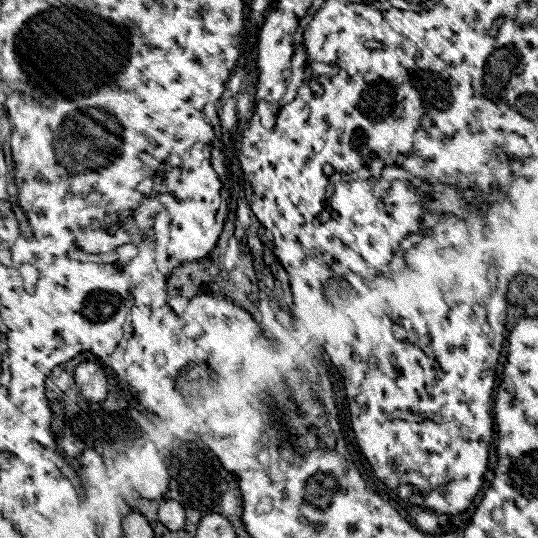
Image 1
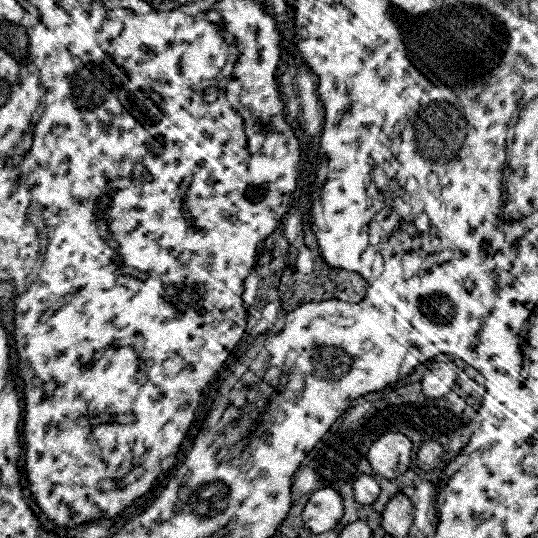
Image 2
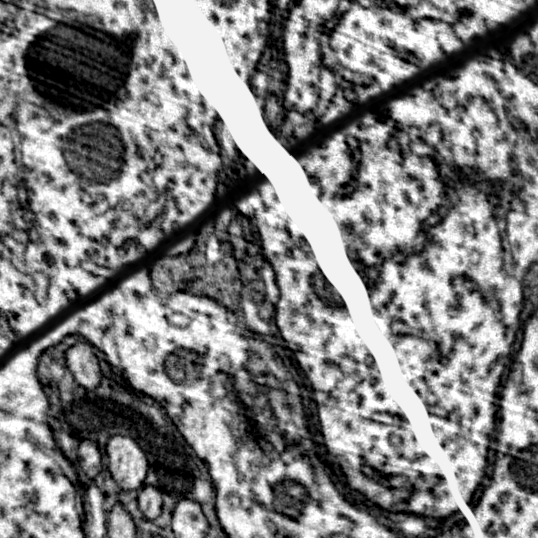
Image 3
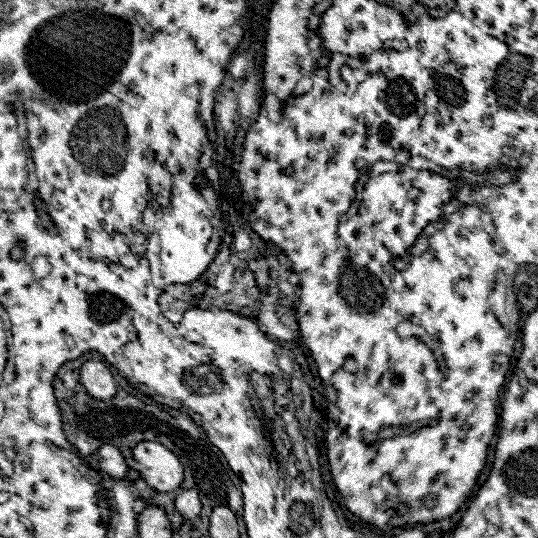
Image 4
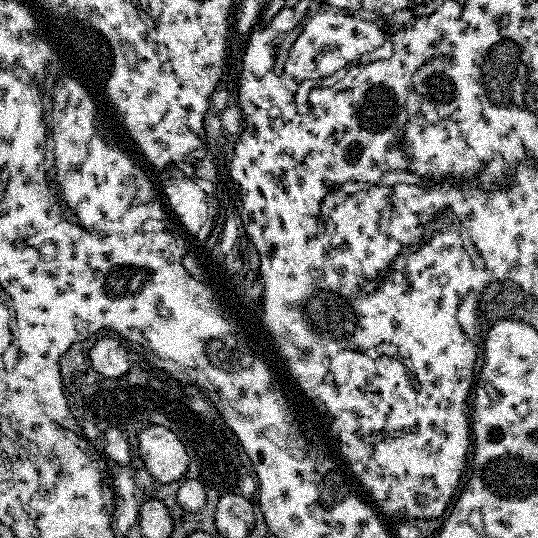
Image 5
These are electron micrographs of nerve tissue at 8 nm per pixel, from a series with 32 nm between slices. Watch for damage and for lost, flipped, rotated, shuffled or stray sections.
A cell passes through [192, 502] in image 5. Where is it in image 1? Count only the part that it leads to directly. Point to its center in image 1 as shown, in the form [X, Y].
[172, 516]

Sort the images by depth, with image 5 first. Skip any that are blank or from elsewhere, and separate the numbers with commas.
5, 4, 1, 3, 2

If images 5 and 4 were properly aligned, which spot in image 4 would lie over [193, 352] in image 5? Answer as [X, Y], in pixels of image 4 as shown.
[169, 382]

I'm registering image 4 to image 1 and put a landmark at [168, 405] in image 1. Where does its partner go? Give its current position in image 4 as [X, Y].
[180, 396]

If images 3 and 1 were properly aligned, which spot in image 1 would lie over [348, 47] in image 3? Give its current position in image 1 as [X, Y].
[322, 41]

